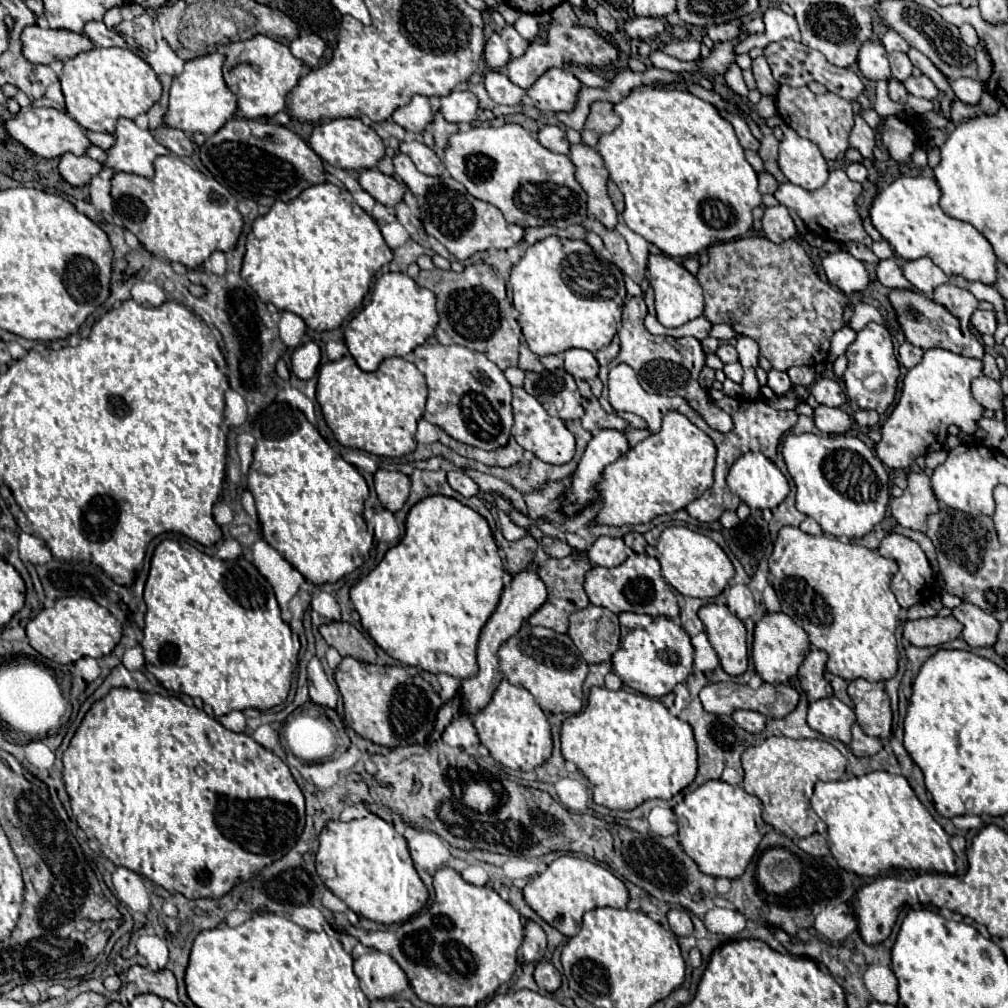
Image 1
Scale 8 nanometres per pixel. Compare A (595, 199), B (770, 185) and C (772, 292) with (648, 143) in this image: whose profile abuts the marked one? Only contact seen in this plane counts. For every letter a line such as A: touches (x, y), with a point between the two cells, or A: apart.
A: touches (604, 163)
B: touches (758, 185)
C: touches (729, 240)

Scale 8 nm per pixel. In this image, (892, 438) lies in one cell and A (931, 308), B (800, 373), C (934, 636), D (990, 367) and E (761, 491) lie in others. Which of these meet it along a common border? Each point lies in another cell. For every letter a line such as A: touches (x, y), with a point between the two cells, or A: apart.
A: touches (954, 352)
B: apart
C: apart
D: touches (982, 366)
E: apart

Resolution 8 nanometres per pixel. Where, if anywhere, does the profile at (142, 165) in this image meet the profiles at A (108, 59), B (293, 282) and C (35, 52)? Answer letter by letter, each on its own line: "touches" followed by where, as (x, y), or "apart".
A: touches (118, 119)
B: apart
C: apart

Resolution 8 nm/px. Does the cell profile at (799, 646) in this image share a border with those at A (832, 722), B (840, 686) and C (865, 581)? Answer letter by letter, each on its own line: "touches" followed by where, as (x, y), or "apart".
A: apart
B: apart
C: touches (797, 625)

